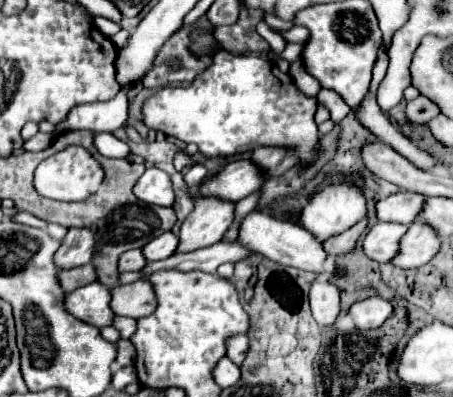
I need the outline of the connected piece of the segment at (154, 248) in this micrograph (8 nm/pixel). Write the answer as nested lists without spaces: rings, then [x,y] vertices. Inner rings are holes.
[[[164,232],[158,238],[154,238],[152,242],[148,242],[148,246],[142,248],[142,254],[148,262],[162,260],[162,258],[168,258],[170,254],[174,254],[176,244],[178,244],[178,236],[174,232]]]

